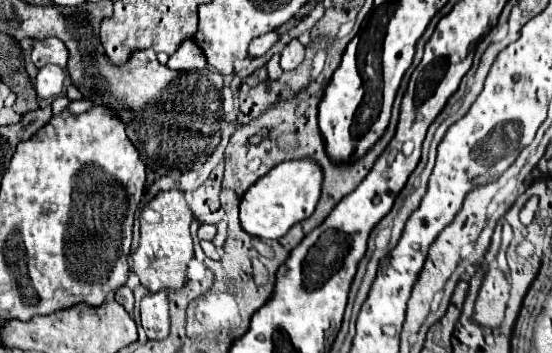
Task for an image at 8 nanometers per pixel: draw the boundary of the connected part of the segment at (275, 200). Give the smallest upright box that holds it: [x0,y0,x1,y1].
[240,159,322,239]

